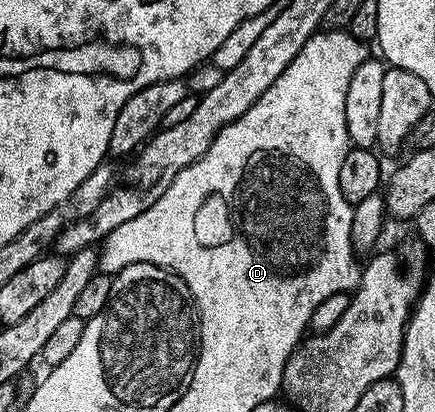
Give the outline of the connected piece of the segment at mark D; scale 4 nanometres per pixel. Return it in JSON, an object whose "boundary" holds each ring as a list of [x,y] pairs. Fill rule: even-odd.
{"boundary":[[[317,31],[314,36],[306,43],[306,47],[302,47],[302,51],[298,51],[298,55],[290,63],[290,67],[286,67],[286,71],[282,71],[282,75],[278,75],[278,79],[274,79],[274,83],[260,98],[253,103],[250,111],[246,111],[238,119],[234,119],[226,127],[222,127],[222,131],[218,131],[218,135],[214,139],[214,143],[210,143],[210,147],[206,151],[206,155],[202,155],[202,159],[198,159],[194,163],[190,163],[188,169],[178,171],[178,179],[174,179],[174,183],[170,187],[166,187],[166,195],[154,203],[154,207],[150,207],[146,211],[142,211],[142,215],[138,219],[132,219],[130,223],[122,223],[122,227],[118,227],[114,233],[105,237],[99,246],[100,263],[99,272],[115,275],[124,270],[125,265],[133,265],[134,263],[150,263],[151,265],[161,265],[163,269],[169,269],[172,273],[178,274],[186,283],[186,287],[190,291],[192,300],[196,303],[196,316],[198,318],[198,356],[195,365],[208,365],[208,341],[240,341],[240,333],[300,333],[309,328],[309,321],[314,314],[314,309],[318,307],[324,299],[330,295],[338,295],[339,293],[347,293],[355,290],[360,283],[360,275],[362,272],[361,262],[358,260],[358,254],[352,247],[352,236],[350,235],[350,223],[352,222],[352,211],[354,206],[346,199],[342,199],[342,187],[338,187],[338,171],[342,171],[342,159],[346,159],[350,142],[348,140],[348,132],[346,131],[346,90],[350,87],[350,75],[354,75],[354,71],[358,71],[358,67],[362,67],[362,63],[369,60],[369,46],[365,42],[359,41],[348,31],[341,32],[323,32]]]}

